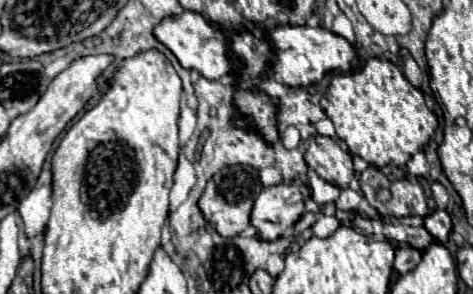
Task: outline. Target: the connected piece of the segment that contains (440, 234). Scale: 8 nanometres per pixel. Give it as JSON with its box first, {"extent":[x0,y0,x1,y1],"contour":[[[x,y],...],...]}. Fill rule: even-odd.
{"extent":[424,210,452,244],"contour":[[[436,210],[434,214],[430,214],[430,216],[424,218],[424,226],[434,236],[434,240],[438,240],[440,244],[448,242],[448,236],[452,232],[452,220],[450,220],[448,212]]]}

